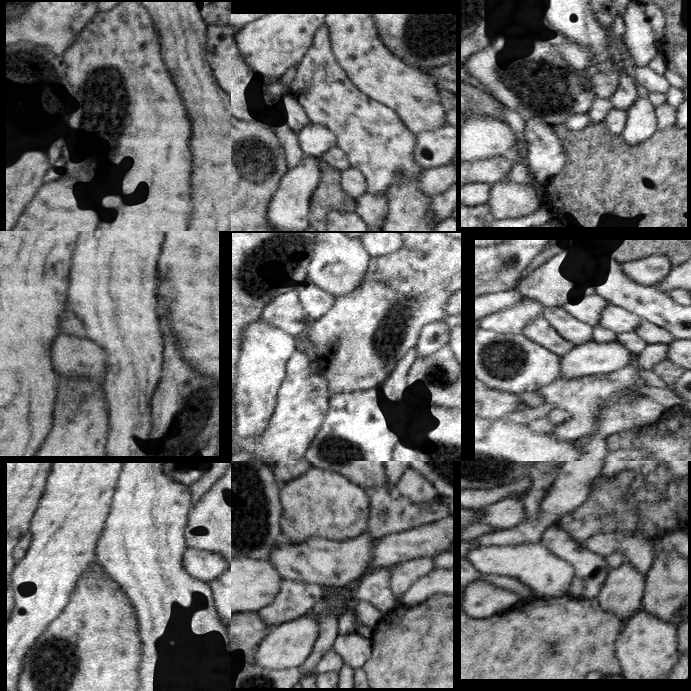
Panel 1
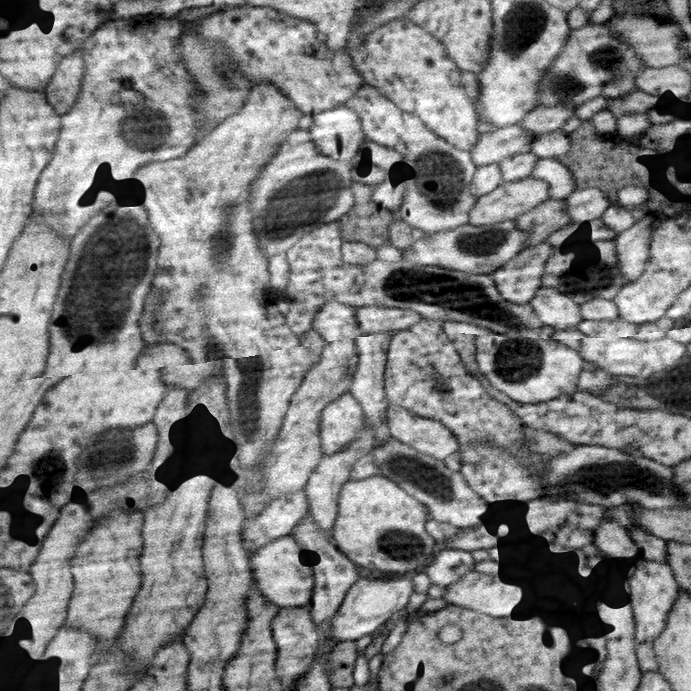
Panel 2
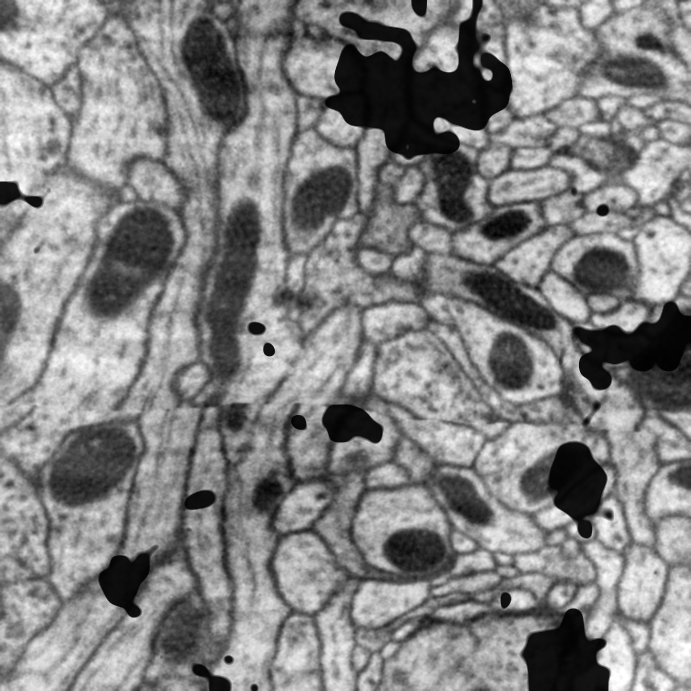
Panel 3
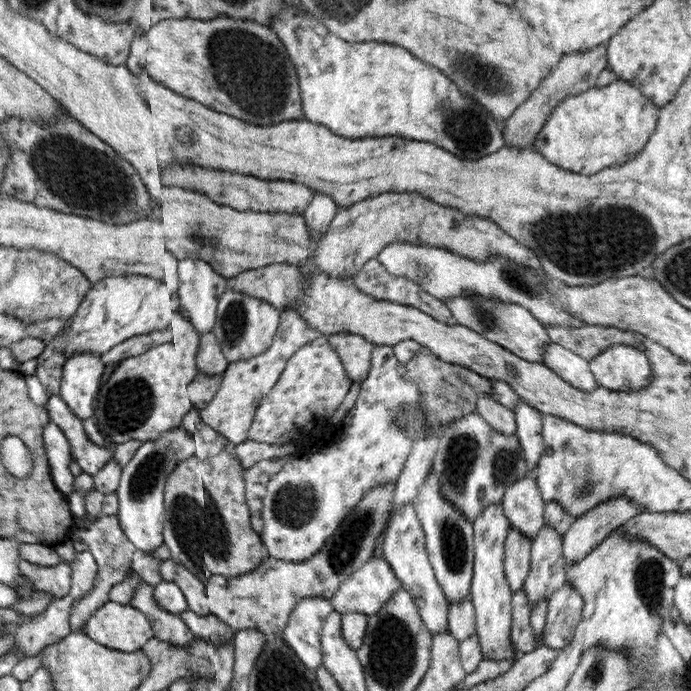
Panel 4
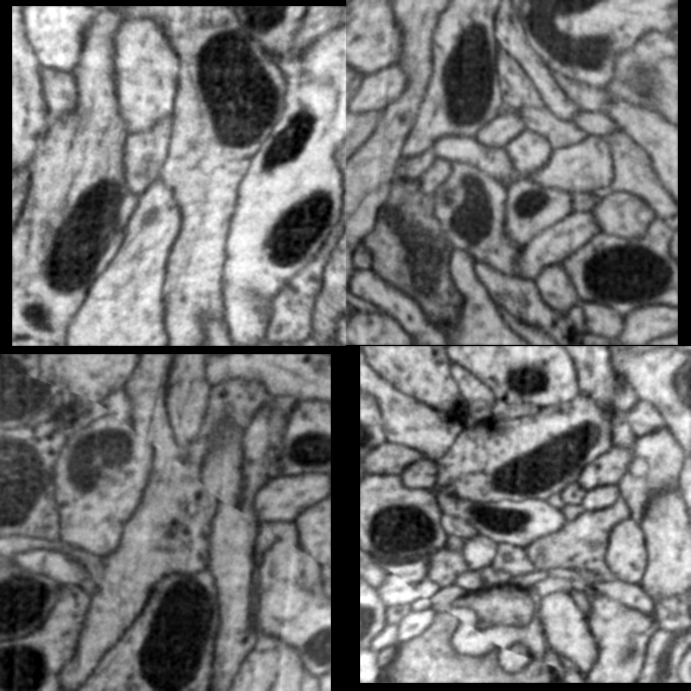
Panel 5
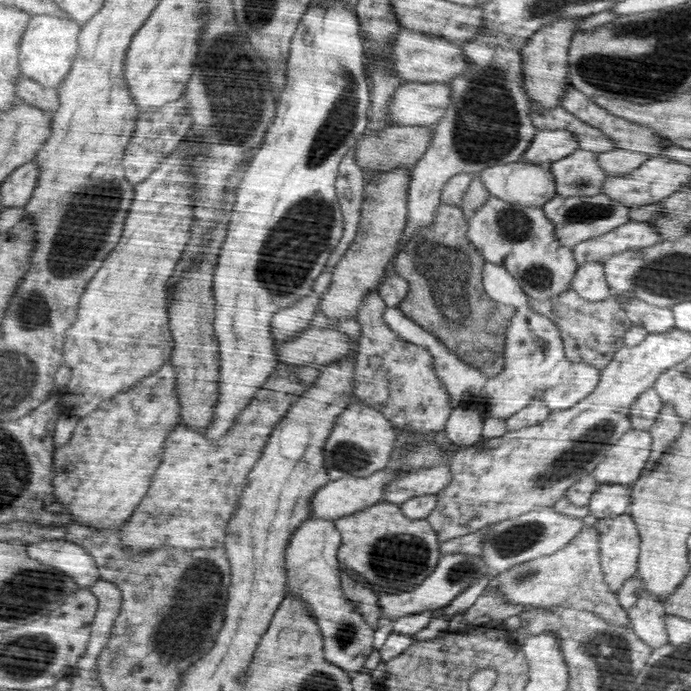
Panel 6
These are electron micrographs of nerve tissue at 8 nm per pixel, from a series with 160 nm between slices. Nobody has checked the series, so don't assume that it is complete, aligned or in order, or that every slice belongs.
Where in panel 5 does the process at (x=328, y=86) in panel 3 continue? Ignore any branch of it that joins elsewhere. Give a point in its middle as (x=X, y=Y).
(x=371, y=39)

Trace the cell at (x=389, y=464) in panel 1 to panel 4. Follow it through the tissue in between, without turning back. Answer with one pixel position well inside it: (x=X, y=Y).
(x=245, y=385)

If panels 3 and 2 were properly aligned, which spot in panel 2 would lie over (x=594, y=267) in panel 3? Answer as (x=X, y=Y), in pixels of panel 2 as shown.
(x=599, y=279)

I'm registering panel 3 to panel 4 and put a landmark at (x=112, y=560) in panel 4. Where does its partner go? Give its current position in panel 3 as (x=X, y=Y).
(x=574, y=574)

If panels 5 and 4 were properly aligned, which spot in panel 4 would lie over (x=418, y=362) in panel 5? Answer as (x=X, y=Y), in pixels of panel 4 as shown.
(x=305, y=394)

